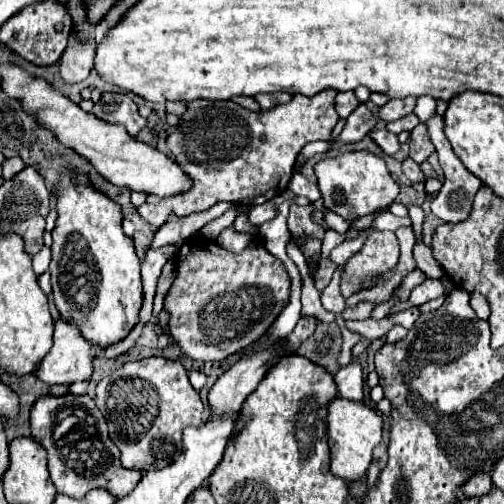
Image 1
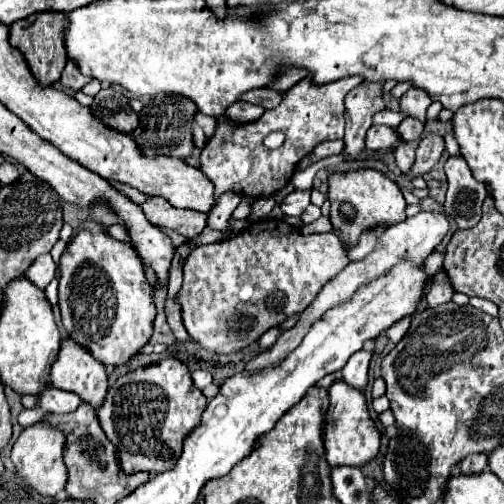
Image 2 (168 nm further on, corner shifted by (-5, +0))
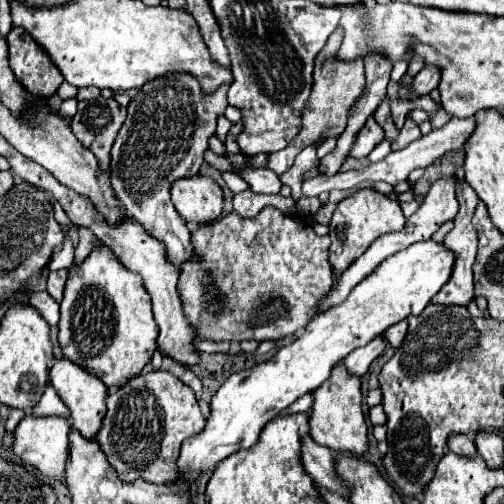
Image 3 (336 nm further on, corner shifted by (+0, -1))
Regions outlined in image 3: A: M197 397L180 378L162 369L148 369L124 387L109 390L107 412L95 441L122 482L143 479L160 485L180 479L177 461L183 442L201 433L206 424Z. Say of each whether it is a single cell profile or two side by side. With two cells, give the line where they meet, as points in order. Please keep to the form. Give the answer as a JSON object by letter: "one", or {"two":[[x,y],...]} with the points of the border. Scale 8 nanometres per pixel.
{"A":"one"}

